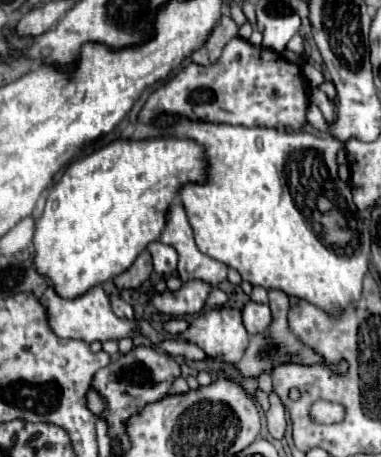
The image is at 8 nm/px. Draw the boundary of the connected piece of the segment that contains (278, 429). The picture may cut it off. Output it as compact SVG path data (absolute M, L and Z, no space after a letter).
M270 392L270 410L266 412L268 430L276 440L282 440L286 434L286 410L284 404L278 400L276 392Z

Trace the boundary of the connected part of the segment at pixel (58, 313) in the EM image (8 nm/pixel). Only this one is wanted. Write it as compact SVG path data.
M52 286L46 288L46 292L42 294L42 304L48 308L48 318L50 318L50 326L52 330L60 336L60 338L80 338L84 342L106 342L106 340L122 340L122 338L134 338L138 334L138 322L136 320L126 320L126 318L118 318L114 316L108 296L106 292L96 286L92 290L88 290L86 294L74 298L74 300L66 300L60 298Z

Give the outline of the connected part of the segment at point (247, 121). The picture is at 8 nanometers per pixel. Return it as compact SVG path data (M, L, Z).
M234 38L226 44L222 50L222 56L212 64L212 66L198 66L190 62L184 66L176 76L166 80L162 86L158 86L144 110L140 112L140 120L150 124L150 118L156 118L162 112L172 112L172 114L182 114L192 120L208 120L208 122L226 122L226 124L240 124L240 126L266 126L266 128L290 128L290 130L300 130L306 124L306 108L310 102L310 88L308 82L302 74L302 68L284 56L276 54L270 48L260 48L252 46L244 38Z

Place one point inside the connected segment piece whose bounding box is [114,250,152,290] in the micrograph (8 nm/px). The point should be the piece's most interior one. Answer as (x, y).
(134, 277)

